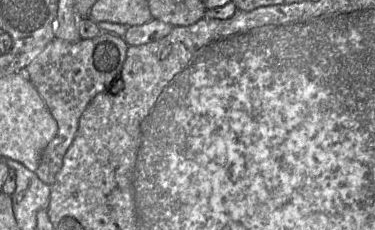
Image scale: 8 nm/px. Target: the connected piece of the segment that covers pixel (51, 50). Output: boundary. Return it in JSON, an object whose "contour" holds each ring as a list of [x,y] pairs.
{"contour":[[[102,32],[92,39],[67,42],[54,38],[27,65],[24,72],[34,85],[57,123],[57,133],[43,150],[38,178],[52,185],[63,164],[63,158],[72,144],[79,120],[91,100],[99,93],[116,85],[129,45],[123,38]]]}

